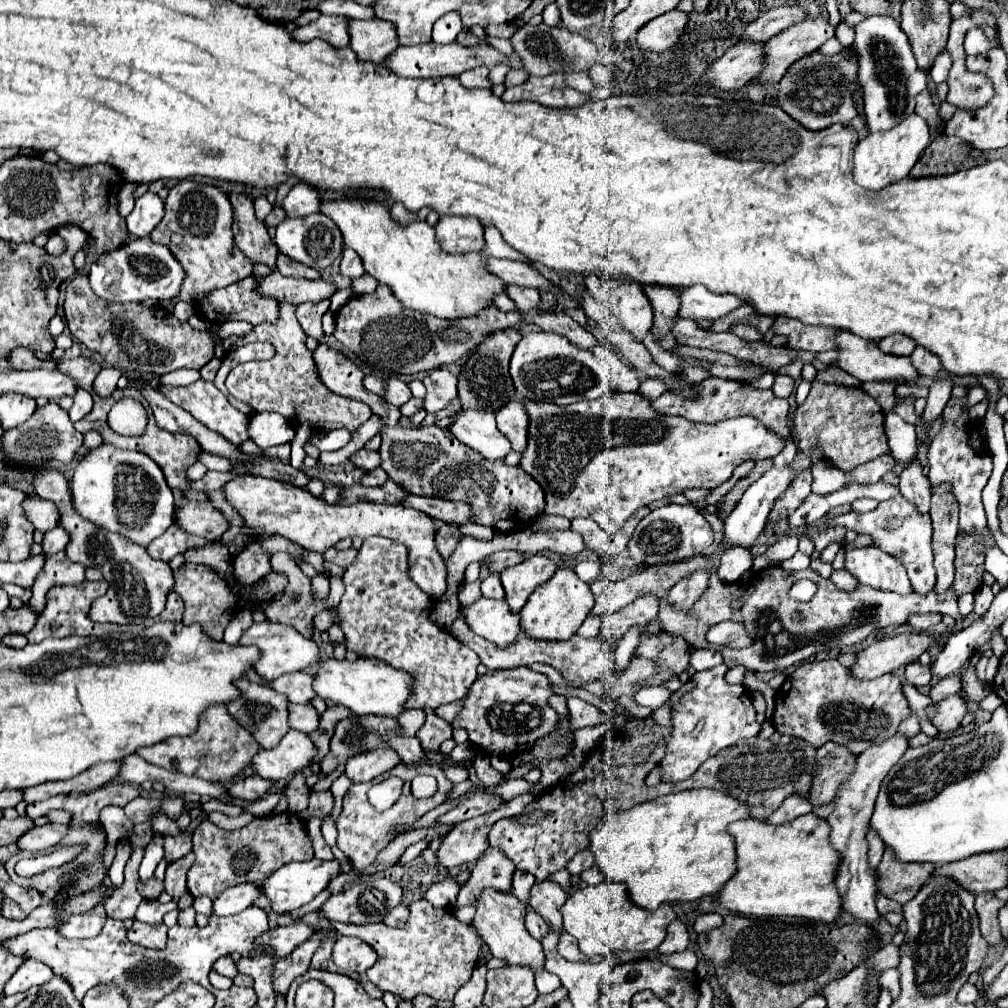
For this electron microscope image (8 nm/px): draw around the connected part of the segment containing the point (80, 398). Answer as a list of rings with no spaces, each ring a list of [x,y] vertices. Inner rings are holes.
[[[80,388],[80,390],[76,392],[76,396],[74,396],[74,404],[72,404],[72,408],[68,410],[70,420],[72,420],[72,422],[82,420],[86,414],[90,414],[92,406],[94,406],[92,396],[90,396],[86,390],[82,390],[82,388]]]

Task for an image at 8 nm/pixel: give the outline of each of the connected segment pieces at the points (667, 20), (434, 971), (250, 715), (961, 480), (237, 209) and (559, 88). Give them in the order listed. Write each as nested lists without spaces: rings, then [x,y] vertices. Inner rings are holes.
[[[672,10],[668,14],[662,14],[654,18],[650,24],[642,26],[642,30],[636,36],[638,48],[644,50],[654,50],[654,52],[664,52],[672,48],[680,36],[684,34],[688,24],[688,14],[680,10]]]
[[[426,900],[410,904],[408,910],[410,916],[404,928],[388,928],[382,922],[366,926],[334,922],[332,926],[340,934],[356,936],[376,950],[378,960],[366,972],[366,978],[380,990],[392,992],[402,1000],[412,1000],[418,994],[426,994],[434,1000],[452,1000],[458,988],[470,980],[472,970],[478,964],[482,940],[478,940],[478,934],[470,924],[458,922],[448,910],[434,910]]]
[[[246,678],[234,680],[234,684],[238,686],[240,696],[238,696],[234,702],[228,702],[228,704],[226,704],[228,714],[230,714],[242,728],[246,728],[246,730],[254,736],[254,740],[258,742],[260,748],[266,748],[266,750],[268,750],[268,748],[276,746],[276,744],[280,742],[280,738],[290,730],[290,726],[288,726],[288,710],[286,710],[288,700],[286,700],[282,694],[274,692],[272,688],[254,684],[254,682],[246,680]]]
[[[966,396],[964,398],[950,398],[944,412],[942,412],[942,426],[940,432],[930,442],[928,450],[928,478],[932,488],[940,484],[950,484],[950,494],[954,494],[956,502],[960,504],[960,532],[974,532],[986,526],[986,514],[982,506],[982,490],[992,474],[992,456],[988,448],[972,448],[970,446],[970,430],[976,424],[968,416]]]
[[[248,194],[228,196],[234,210],[234,244],[252,260],[276,270],[278,248],[268,236],[268,228],[254,214],[254,200]]]
[[[550,74],[544,78],[530,78],[522,86],[508,88],[502,94],[504,102],[520,102],[532,100],[548,108],[576,108],[586,102],[586,94],[576,92],[564,84],[562,74]]]

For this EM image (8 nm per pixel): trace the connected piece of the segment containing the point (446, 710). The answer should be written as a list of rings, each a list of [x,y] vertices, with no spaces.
[[[450,702],[450,704],[438,706],[438,708],[434,710],[434,714],[440,716],[442,720],[446,720],[446,722],[452,722],[452,720],[454,720],[454,712],[456,712],[456,708],[460,708],[460,702]]]

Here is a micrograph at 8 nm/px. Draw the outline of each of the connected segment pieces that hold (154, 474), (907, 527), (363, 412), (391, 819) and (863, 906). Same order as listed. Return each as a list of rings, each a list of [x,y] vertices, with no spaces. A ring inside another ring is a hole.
[[[102,442],[90,450],[76,466],[72,476],[74,508],[90,522],[110,532],[120,532],[140,546],[148,546],[166,532],[174,518],[174,498],[166,478],[152,458],[142,452],[122,450]]]
[[[902,494],[896,498],[890,498],[886,502],[880,502],[876,510],[858,514],[850,510],[848,514],[836,516],[834,520],[828,520],[826,524],[834,526],[846,526],[848,530],[856,530],[862,534],[870,534],[876,540],[876,546],[896,558],[902,560],[902,564],[908,570],[908,578],[912,582],[912,590],[918,594],[928,594],[936,584],[936,570],[932,564],[932,522],[928,514],[920,514]]]
[[[280,302],[278,306],[280,306],[280,312],[278,312],[276,322],[258,324],[250,330],[250,334],[232,335],[223,340],[223,348],[230,350],[256,342],[256,340],[272,342],[276,348],[276,356],[268,362],[244,362],[244,364],[236,366],[226,378],[228,392],[236,400],[252,404],[256,412],[274,410],[274,412],[294,420],[296,424],[306,420],[314,428],[320,428],[320,426],[330,428],[330,430],[346,428],[350,432],[354,432],[362,422],[366,422],[372,416],[372,410],[358,400],[350,400],[350,398],[342,398],[342,396],[332,394],[322,384],[322,380],[318,378],[318,372],[316,372],[314,358],[306,348],[306,334],[298,326],[298,320],[294,316],[296,306],[288,304],[288,302]]]
[[[398,764],[394,770],[378,776],[374,782],[368,782],[368,784],[352,784],[348,788],[348,792],[344,794],[344,806],[342,806],[342,812],[336,820],[336,826],[338,826],[338,848],[346,854],[346,858],[354,864],[352,868],[354,870],[362,870],[364,866],[372,864],[376,854],[392,840],[392,828],[396,826],[410,826],[414,824],[418,818],[422,818],[426,812],[430,812],[432,808],[440,806],[444,800],[446,800],[446,794],[450,792],[452,784],[450,780],[444,776],[442,768],[440,766],[408,766],[408,764]],[[416,774],[432,774],[436,780],[438,780],[438,790],[432,798],[426,798],[426,800],[416,800],[410,792],[410,780],[416,776]],[[392,776],[398,776],[404,780],[404,786],[402,786],[402,794],[400,798],[394,802],[392,808],[384,810],[384,812],[378,812],[374,810],[374,806],[368,802],[366,798],[366,792],[370,790],[372,784],[378,784],[386,778],[392,778]]]
[[[900,734],[888,738],[884,744],[874,744],[870,748],[866,748],[856,758],[854,772],[840,784],[840,788],[836,792],[836,800],[834,800],[834,810],[832,810],[830,818],[826,818],[828,824],[832,826],[830,844],[842,856],[842,864],[836,870],[836,888],[842,896],[842,908],[844,908],[844,912],[852,914],[854,918],[858,918],[866,924],[874,924],[880,918],[880,914],[876,910],[876,892],[878,892],[876,874],[874,874],[874,868],[868,866],[866,834],[870,830],[870,816],[874,810],[880,782],[884,780],[888,770],[902,758],[906,748],[908,748],[908,742]]]

